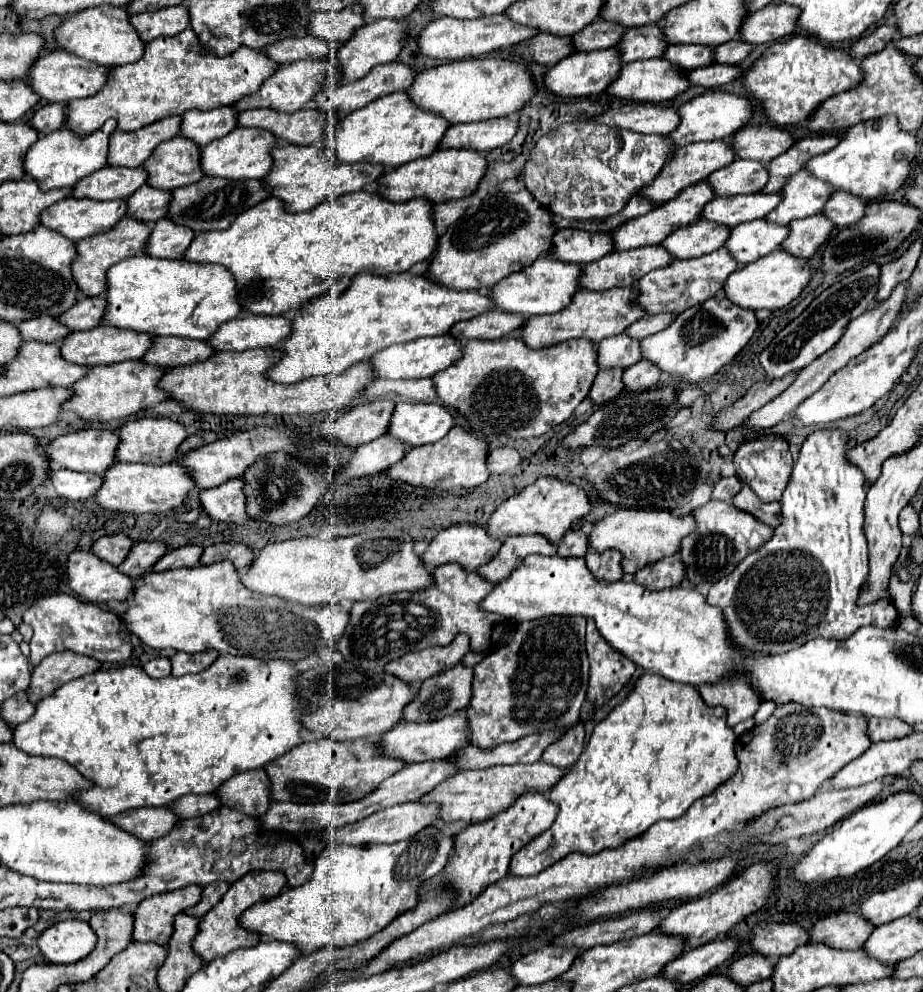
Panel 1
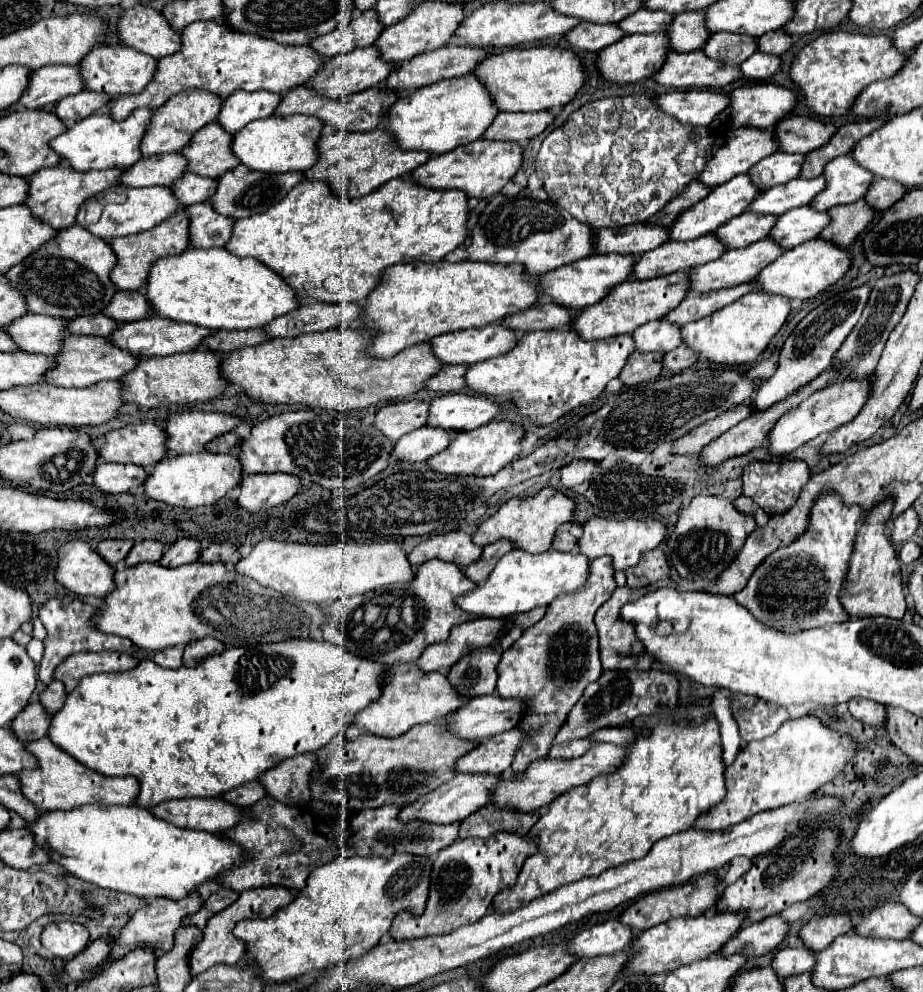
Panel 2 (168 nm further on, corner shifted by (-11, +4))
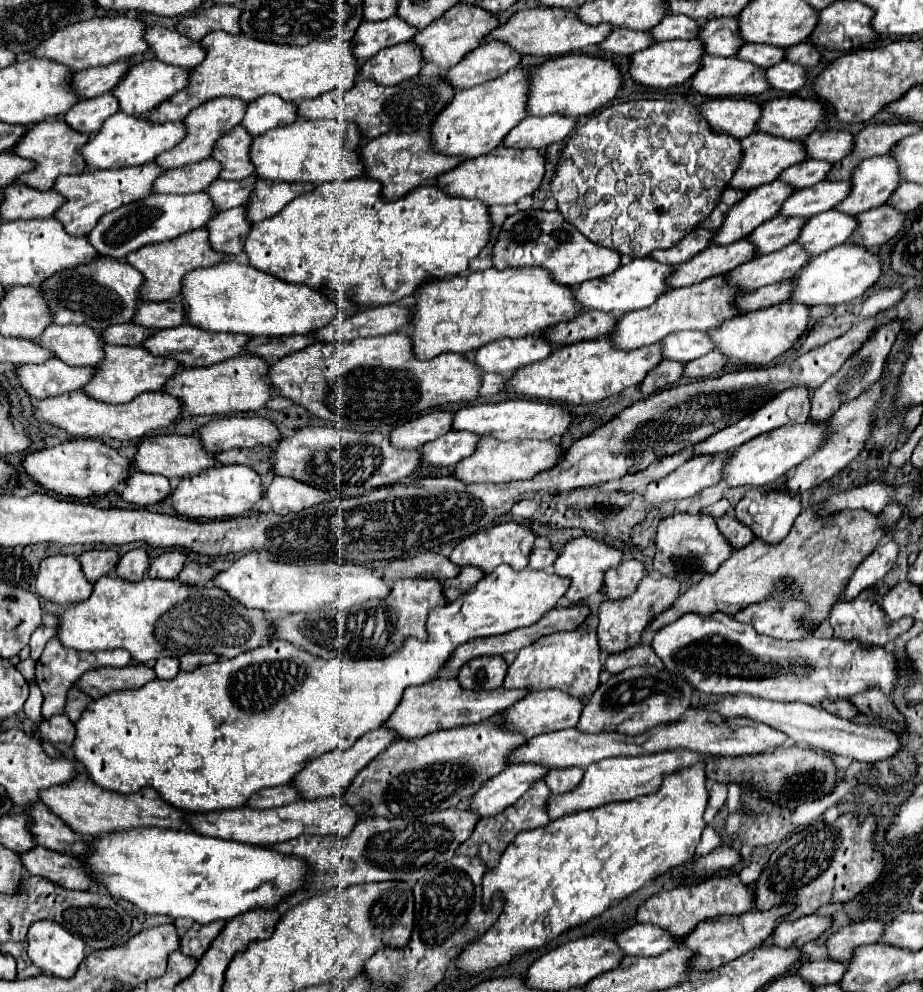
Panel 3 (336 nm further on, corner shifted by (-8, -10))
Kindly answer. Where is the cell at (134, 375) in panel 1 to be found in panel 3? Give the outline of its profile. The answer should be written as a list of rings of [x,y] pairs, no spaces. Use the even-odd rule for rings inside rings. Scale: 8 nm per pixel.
[[[235,356],[205,368],[183,368],[161,392],[177,398],[181,402],[181,412],[189,416],[231,416],[249,410],[255,412],[265,408],[265,402],[271,398],[271,386],[265,380],[267,364],[267,360],[257,356]]]

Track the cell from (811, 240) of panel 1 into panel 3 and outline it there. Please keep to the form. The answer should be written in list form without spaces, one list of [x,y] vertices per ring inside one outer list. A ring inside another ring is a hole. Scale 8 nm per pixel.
[[[887,204],[869,212],[861,212],[861,216],[857,216],[859,228],[847,242],[875,252],[881,244],[891,240],[903,228],[903,222],[905,216]]]

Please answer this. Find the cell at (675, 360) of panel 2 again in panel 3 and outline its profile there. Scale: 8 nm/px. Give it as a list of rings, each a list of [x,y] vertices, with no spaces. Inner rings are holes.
[[[713,350],[713,352],[709,352],[709,354],[701,356],[701,358],[695,358],[695,360],[687,362],[687,364],[683,364],[683,368],[685,368],[683,376],[685,376],[685,378],[693,378],[693,380],[709,378],[709,376],[713,376],[713,374],[719,374],[719,370],[721,370],[725,364],[727,364],[727,358],[725,358],[723,354],[719,354],[719,352]]]

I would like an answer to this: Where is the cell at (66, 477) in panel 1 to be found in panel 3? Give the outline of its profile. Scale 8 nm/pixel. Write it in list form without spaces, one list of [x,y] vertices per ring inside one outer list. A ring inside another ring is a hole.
[[[131,472],[125,480],[125,490],[121,492],[121,498],[127,504],[135,506],[149,506],[165,500],[171,492],[169,480],[159,474],[143,474],[143,472]]]

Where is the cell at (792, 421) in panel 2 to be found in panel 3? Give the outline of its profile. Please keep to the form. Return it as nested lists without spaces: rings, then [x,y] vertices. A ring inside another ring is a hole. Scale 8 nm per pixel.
[[[809,420],[805,424],[793,424],[789,428],[777,428],[777,432],[765,432],[765,436],[757,436],[741,444],[741,448],[733,450],[723,470],[723,480],[729,486],[765,486],[775,482],[777,478],[785,476],[791,468],[801,464],[805,456],[811,456],[813,452],[817,452],[817,448],[821,448],[825,436],[829,436],[827,426],[829,424],[813,424],[813,420]]]

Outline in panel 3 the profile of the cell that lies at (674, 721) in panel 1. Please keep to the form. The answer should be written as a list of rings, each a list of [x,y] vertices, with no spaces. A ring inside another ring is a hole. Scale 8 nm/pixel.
[[[701,760],[701,764],[693,764],[693,768],[683,768],[681,772],[671,772],[665,776],[661,788],[653,792],[653,796],[639,796],[637,800],[605,804],[601,808],[577,812],[575,816],[551,820],[545,828],[521,832],[503,852],[499,864],[483,878],[485,904],[489,904],[495,892],[501,892],[505,898],[505,908],[485,934],[463,950],[457,968],[461,968],[463,974],[479,974],[483,970],[507,964],[513,956],[541,948],[561,932],[599,916],[613,900],[627,898],[647,880],[653,880],[673,866],[691,860],[705,828],[703,812],[707,808],[707,800],[709,792],[705,760]]]

